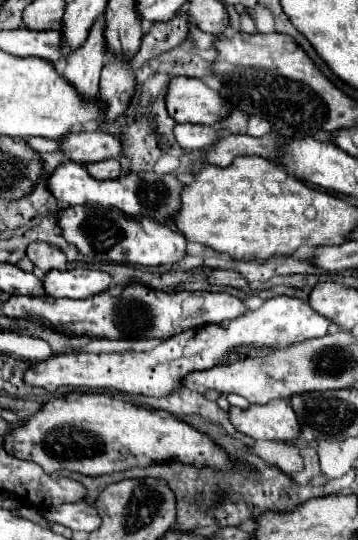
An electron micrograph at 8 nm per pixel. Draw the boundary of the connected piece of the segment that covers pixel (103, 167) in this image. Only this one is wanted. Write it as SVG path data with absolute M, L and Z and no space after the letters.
M101 160L101 162L93 162L85 166L89 176L93 176L95 180L113 180L121 176L121 166L119 160Z

